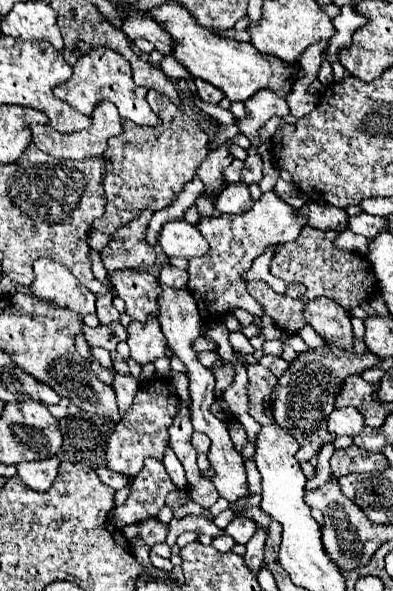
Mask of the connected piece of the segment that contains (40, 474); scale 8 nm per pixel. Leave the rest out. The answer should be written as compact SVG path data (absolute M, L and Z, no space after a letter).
M51 457L45 461L27 461L17 465L17 475L23 479L25 485L29 485L35 491L47 491L57 475L59 459Z

